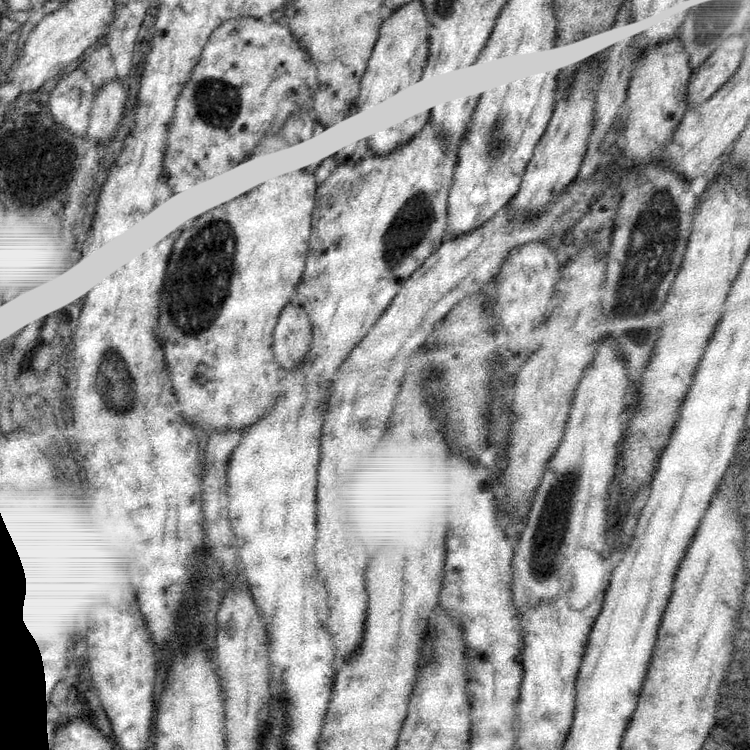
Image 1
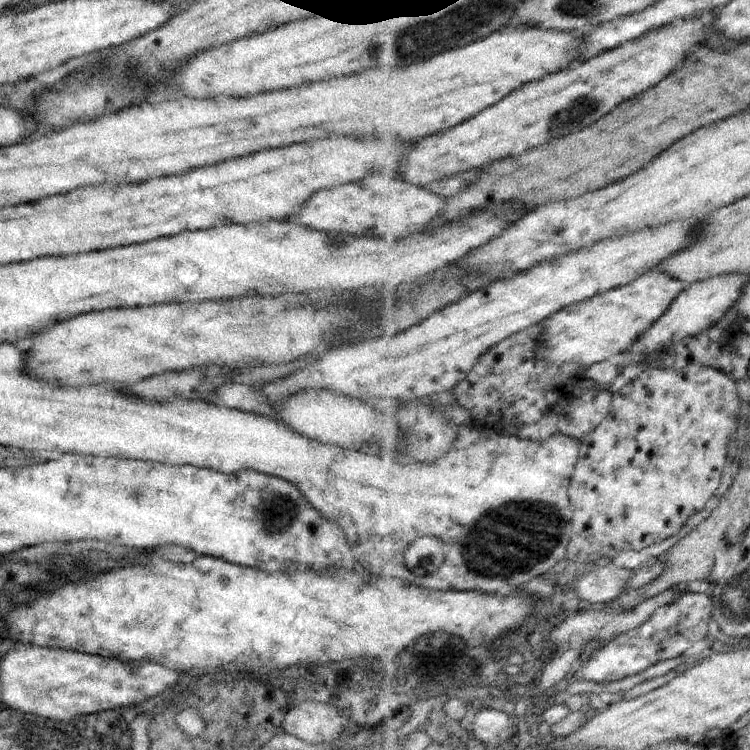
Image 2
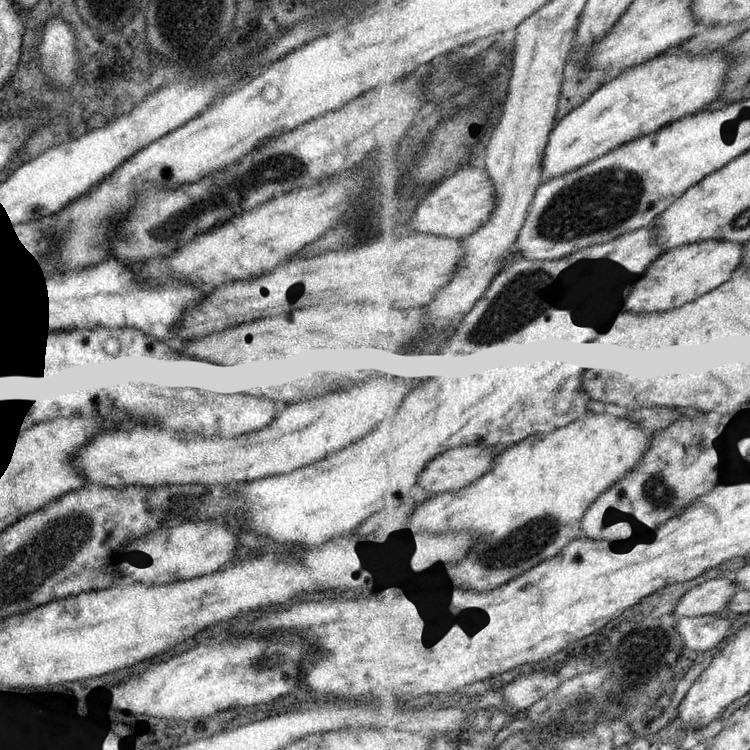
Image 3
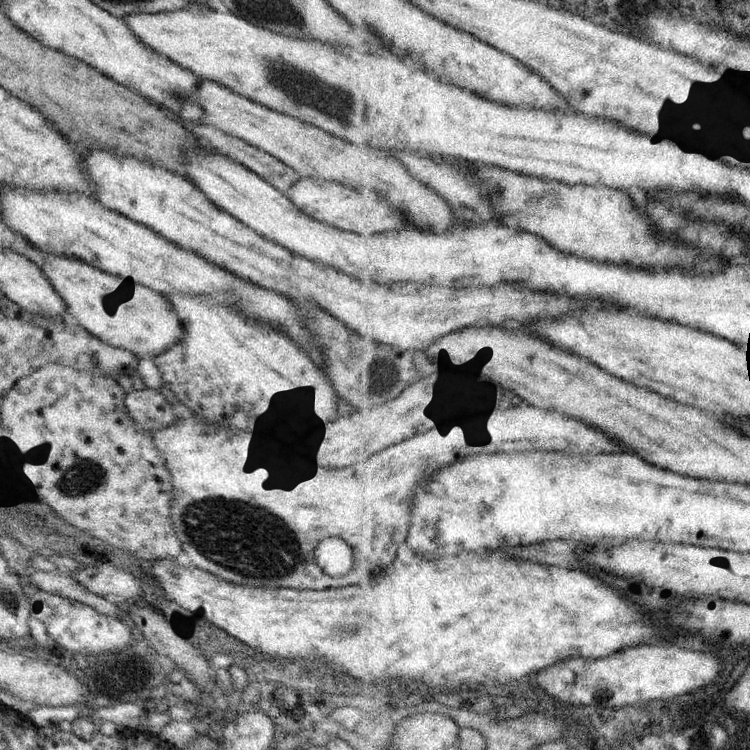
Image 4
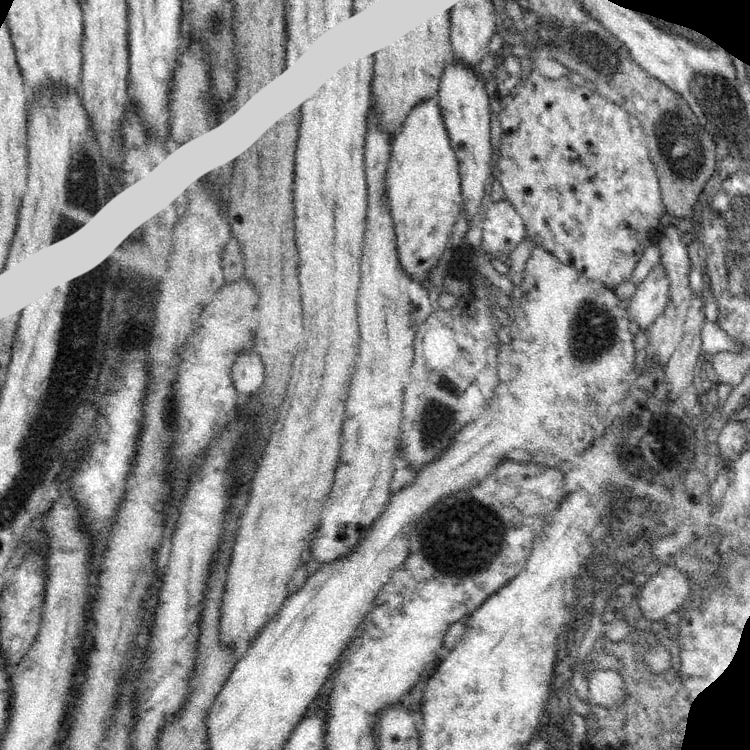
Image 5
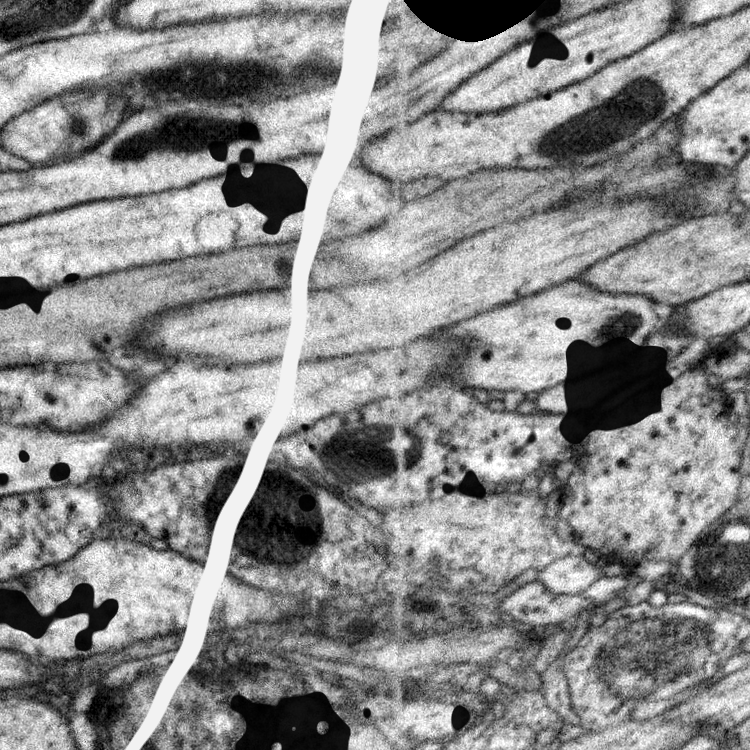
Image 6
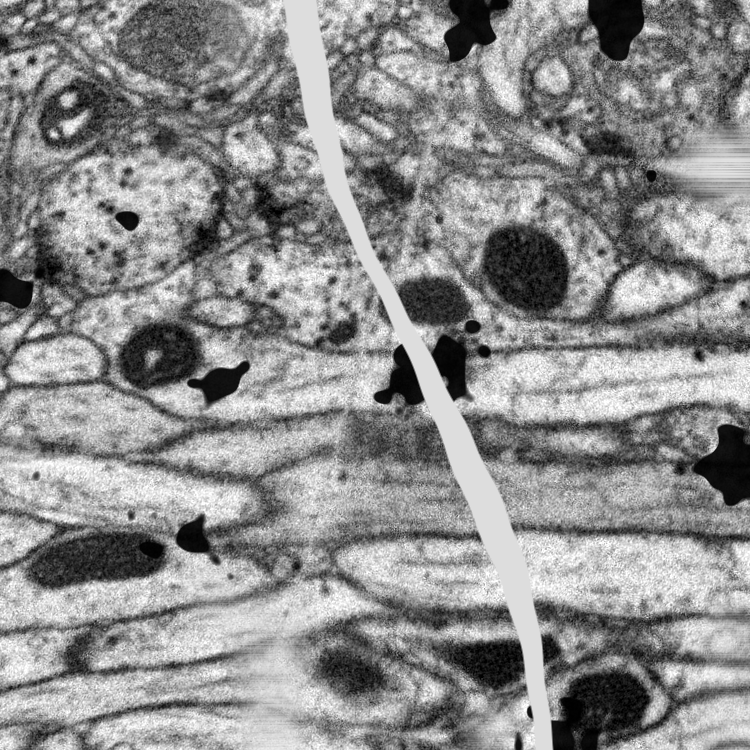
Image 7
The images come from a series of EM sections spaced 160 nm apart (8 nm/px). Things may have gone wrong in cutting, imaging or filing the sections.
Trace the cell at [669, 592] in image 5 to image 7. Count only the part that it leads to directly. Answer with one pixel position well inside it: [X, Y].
[552, 77]

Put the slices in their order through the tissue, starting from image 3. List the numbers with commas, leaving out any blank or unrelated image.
3, 1, 4, 2, 5, 6, 7

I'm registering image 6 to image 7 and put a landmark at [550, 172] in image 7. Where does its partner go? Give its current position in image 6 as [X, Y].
[274, 619]

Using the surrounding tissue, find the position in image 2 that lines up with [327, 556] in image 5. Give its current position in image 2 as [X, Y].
[197, 397]

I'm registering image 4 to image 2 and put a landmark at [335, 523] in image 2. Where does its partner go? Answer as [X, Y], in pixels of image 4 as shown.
[409, 518]

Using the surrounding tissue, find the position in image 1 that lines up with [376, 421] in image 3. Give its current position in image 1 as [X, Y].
[345, 387]

